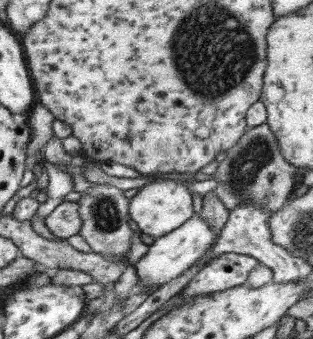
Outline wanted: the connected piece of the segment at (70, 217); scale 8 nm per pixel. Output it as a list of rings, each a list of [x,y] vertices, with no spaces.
[[[65,200],[49,213],[44,222],[50,232],[60,239],[77,235],[83,224],[78,204],[75,201]]]

